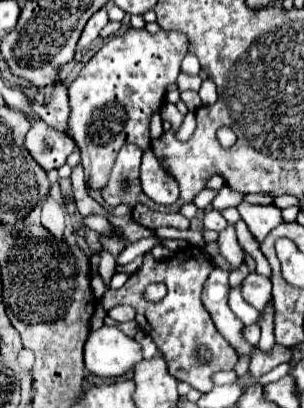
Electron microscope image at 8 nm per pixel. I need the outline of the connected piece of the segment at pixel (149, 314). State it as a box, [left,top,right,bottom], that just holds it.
[102,246,238,392]

